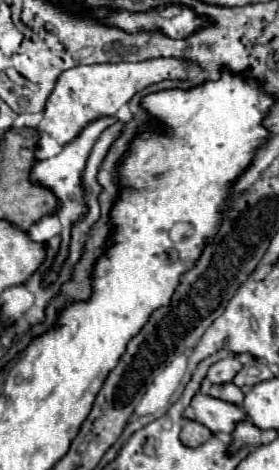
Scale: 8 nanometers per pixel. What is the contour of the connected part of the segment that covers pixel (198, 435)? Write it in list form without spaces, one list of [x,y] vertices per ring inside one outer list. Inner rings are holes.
[[[184,421],[182,433],[180,433],[180,441],[186,447],[198,447],[202,443],[206,443],[212,437],[210,429],[206,429],[204,425],[200,425],[198,421]]]

